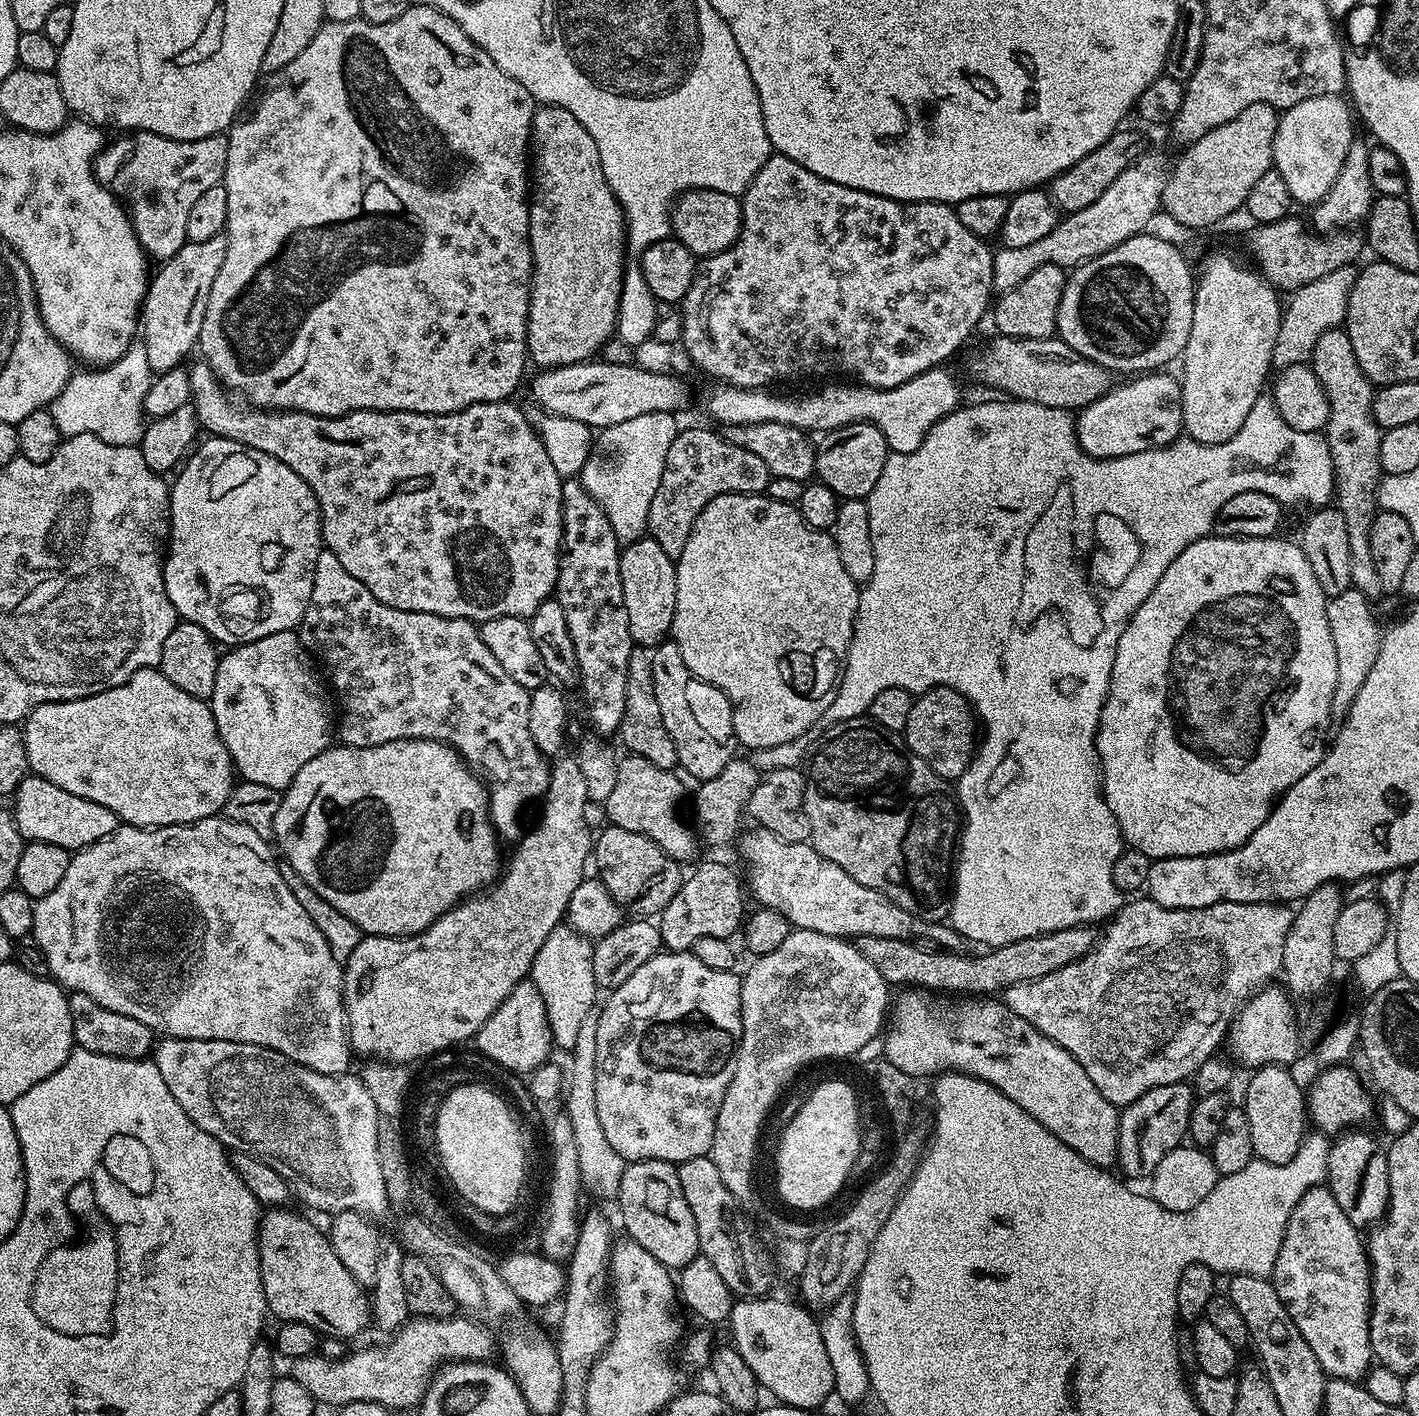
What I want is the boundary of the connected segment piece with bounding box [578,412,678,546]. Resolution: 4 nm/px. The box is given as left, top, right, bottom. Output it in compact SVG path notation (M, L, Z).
M670 412L642 414L638 418L618 422L618 426L603 429L594 444L596 453L588 457L586 466L580 472L580 483L590 494L590 498L594 498L594 502L598 502L602 510L606 510L606 518L610 518L610 527L621 546L633 544L647 533L650 502L654 502L654 494L658 494L658 482L662 482L666 454L670 454L670 442L674 442L678 431L676 420L677 417Z

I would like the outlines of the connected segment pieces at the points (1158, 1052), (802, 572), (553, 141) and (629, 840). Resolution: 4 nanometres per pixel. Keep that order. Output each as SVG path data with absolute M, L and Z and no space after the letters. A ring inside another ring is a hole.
M1132 898L1125 903L1124 907L1107 921L1108 929L1096 941L1096 947L1082 958L1070 962L1068 966L1062 966L1060 970L1054 970L1054 974L1046 974L1037 980L1030 982L1018 982L1014 986L1005 988L1002 993L1002 1002L1018 1014L1018 1018L1026 1018L1030 1026L1034 1026L1046 1038L1058 1042L1062 1050L1069 1052L1090 1074L1090 1082L1098 1086L1098 1094L1106 1098L1106 1102L1123 1106L1132 1104L1146 1090L1154 1090L1154 1086L1170 1086L1187 1081L1202 1066L1202 1062L1209 1060L1211 1056L1217 1055L1216 1047L1223 1045L1228 1033L1228 1027L1232 1024L1232 1019L1236 1017L1240 1007L1249 998L1256 995L1261 988L1269 983L1272 975L1281 971L1282 946L1286 946L1286 934L1290 934L1290 926L1294 915L1291 907L1280 902L1271 904L1243 904L1242 902L1218 902L1214 906L1205 908L1167 908L1158 906L1158 902L1141 898Z
M731 492L714 498L705 506L690 530L690 538L686 538L686 546L682 546L682 554L676 561L676 601L670 639L678 646L686 666L690 666L692 676L726 694L732 704L732 729L737 741L743 747L745 744L745 749L779 746L782 742L798 738L802 730L814 726L814 722L822 718L830 702L834 702L844 658L852 641L852 627L856 621L859 601L860 588L857 581L852 580L850 574L846 574L846 566L842 566L838 546L832 541L831 535L807 524L800 516L797 505L778 502L766 494Z
M551 106L537 107L532 119L532 139L530 141L530 203L528 205L528 237L532 251L532 293L530 294L530 310L528 311L528 358L540 370L561 368L571 364L583 364L591 361L599 353L601 346L613 339L616 331L616 319L620 313L620 295L624 285L624 252L626 253L626 225L624 212L616 196L610 190L606 178L602 174L602 158L598 158L598 146L594 146L594 138L586 134L586 126L570 114L570 110L562 110Z
M604 826L594 840L594 864L599 880L606 890L629 913L652 918L664 911L664 907L674 898L682 883L681 865L671 860L662 849L646 834L634 834L634 830L622 830Z

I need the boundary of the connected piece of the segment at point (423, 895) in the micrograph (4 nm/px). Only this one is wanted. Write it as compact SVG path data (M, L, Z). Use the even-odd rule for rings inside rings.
M395 740L365 748L329 746L314 758L310 758L310 762L306 762L306 766L298 770L294 782L290 782L290 786L283 789L278 814L274 814L272 835L278 845L279 855L298 873L302 882L306 882L310 890L326 898L326 902L330 902L334 910L342 910L342 914L346 914L350 922L360 927L361 933L369 936L416 936L465 898L483 893L495 884L501 875L502 844L492 826L492 817L488 811L489 799L490 792L483 779L465 764L455 748L451 748L442 740Z

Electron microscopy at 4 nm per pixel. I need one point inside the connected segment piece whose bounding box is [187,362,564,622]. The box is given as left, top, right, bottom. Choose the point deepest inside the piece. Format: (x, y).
(460, 515)

